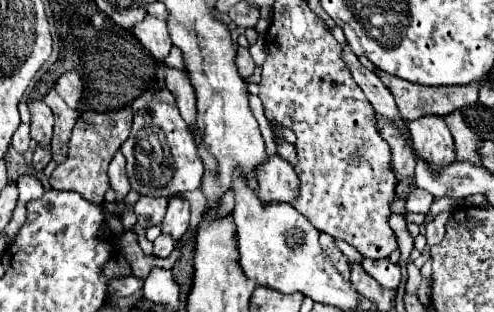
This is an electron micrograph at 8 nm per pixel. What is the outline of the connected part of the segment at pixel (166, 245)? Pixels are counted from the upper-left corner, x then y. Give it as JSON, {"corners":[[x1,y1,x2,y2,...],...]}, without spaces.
{"corners":[[161,234,161,236,153,242,153,246,155,246,155,254,157,254,159,258,167,258,167,256,173,252,175,240,173,240,169,234]]}

